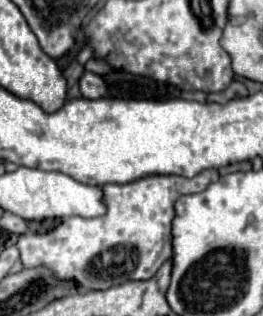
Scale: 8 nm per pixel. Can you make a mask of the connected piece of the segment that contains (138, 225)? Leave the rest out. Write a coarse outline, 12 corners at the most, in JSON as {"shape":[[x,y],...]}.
{"shape":[[194,178],[104,184],[104,216],[20,236],[22,268],[80,292],[150,280]]}

